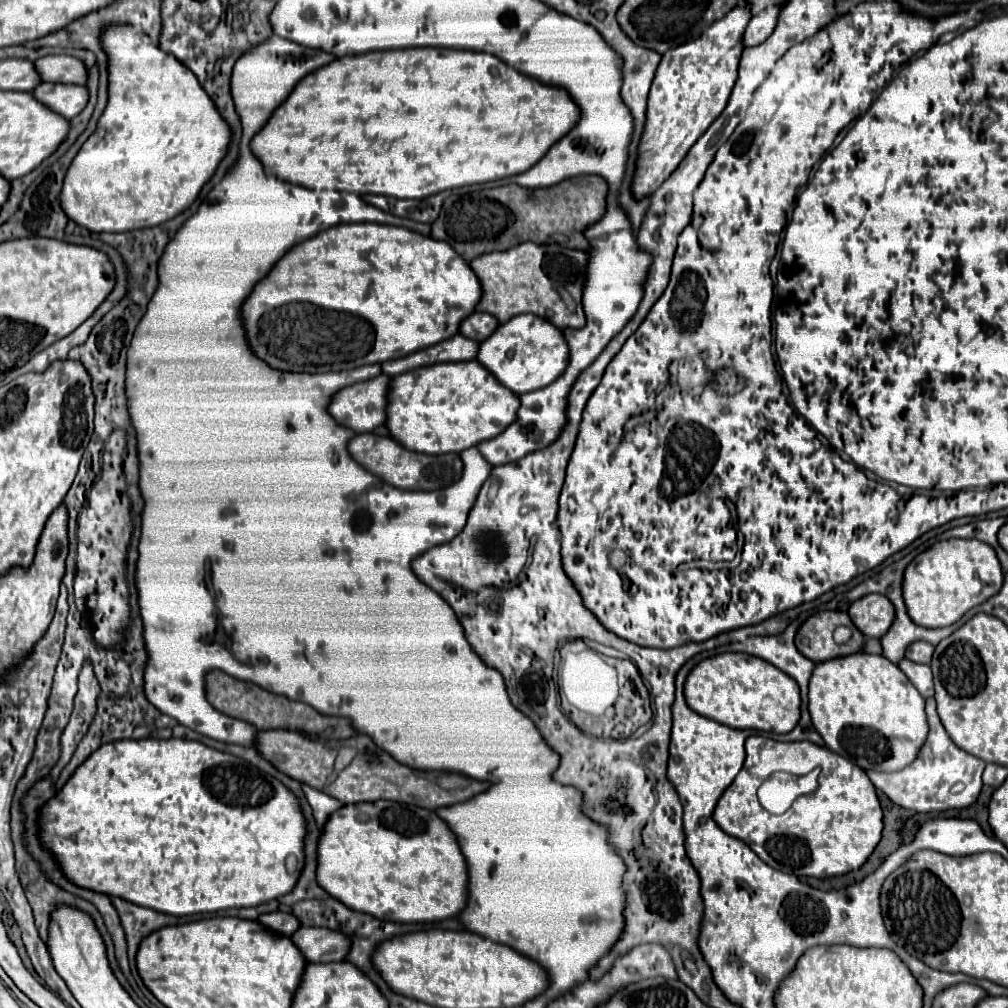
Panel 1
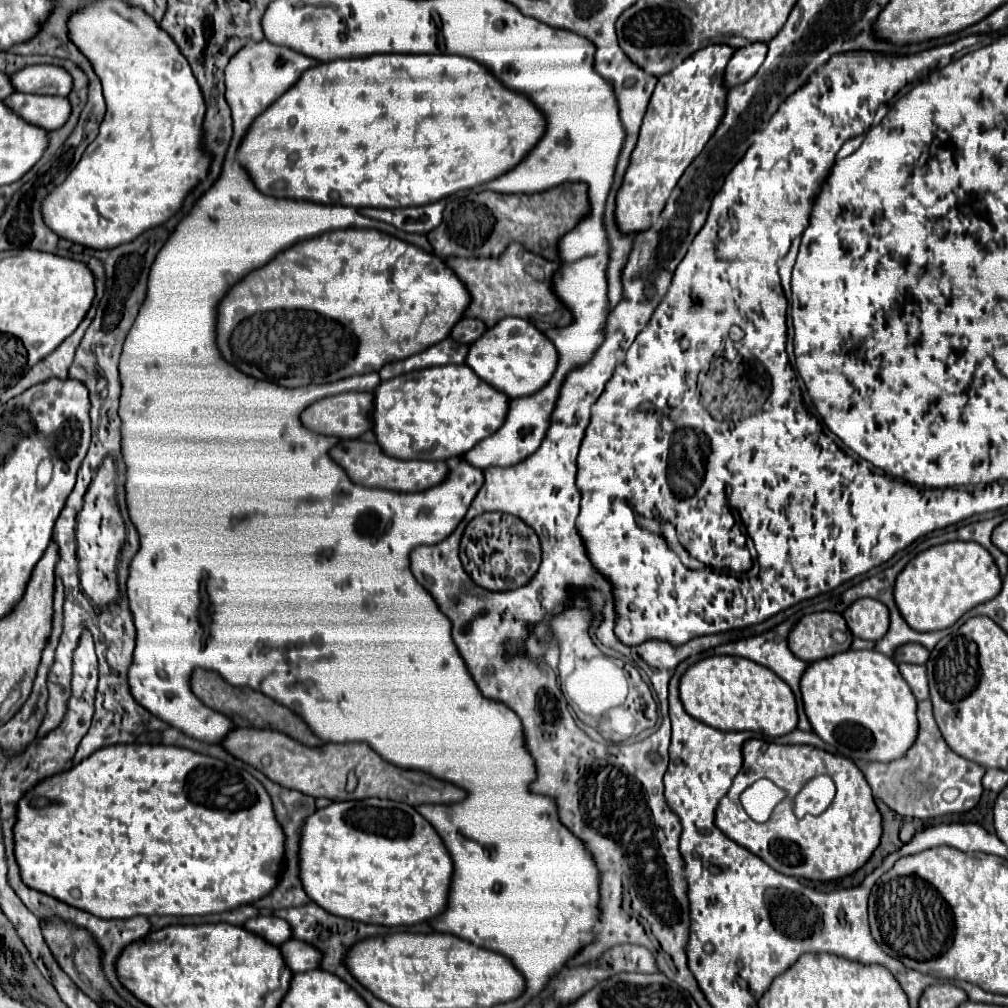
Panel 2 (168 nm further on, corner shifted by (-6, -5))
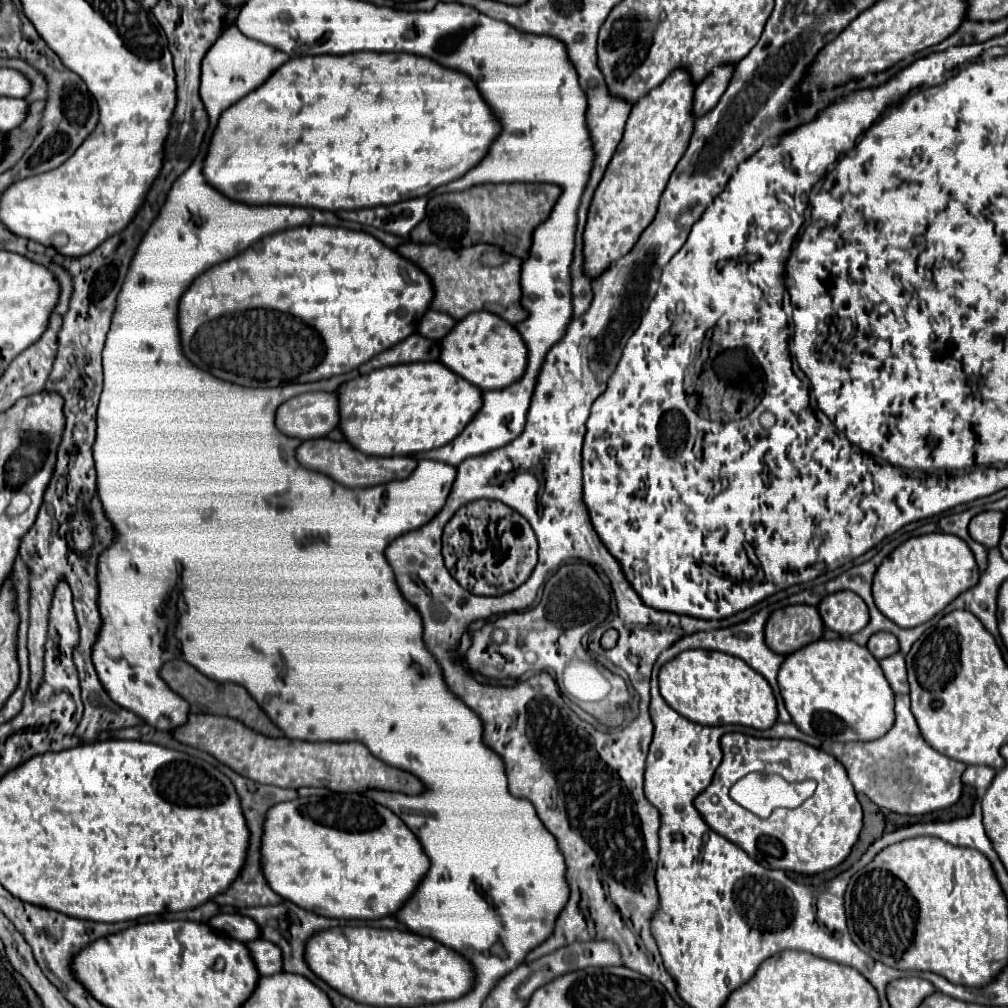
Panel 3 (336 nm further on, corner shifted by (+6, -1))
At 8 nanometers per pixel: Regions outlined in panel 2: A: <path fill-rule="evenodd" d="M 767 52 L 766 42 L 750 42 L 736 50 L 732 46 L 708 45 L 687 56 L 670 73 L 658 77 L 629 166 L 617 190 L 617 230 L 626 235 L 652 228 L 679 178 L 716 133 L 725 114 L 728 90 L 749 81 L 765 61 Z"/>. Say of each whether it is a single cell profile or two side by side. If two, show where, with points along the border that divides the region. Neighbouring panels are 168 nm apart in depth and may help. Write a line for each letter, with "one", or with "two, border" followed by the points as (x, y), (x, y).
A: two, border (734, 50), (723, 72), (723, 86), (727, 90)

